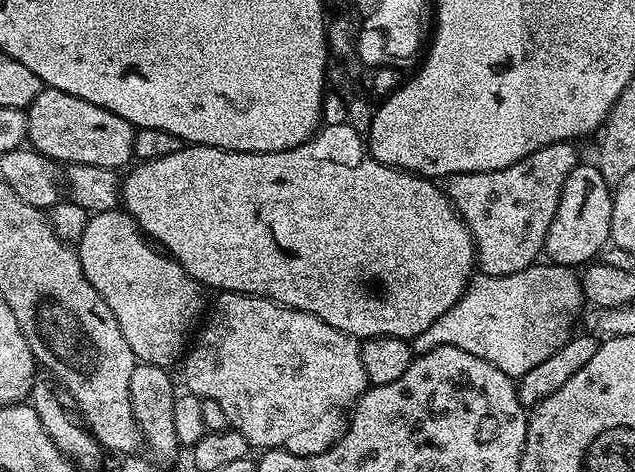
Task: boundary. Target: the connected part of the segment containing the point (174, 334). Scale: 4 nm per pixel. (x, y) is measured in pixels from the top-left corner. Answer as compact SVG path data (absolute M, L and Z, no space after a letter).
M120 208L92 214L75 248L83 275L99 291L103 303L111 307L134 358L165 368L178 362L186 352L189 331L202 316L203 289L197 280L179 262L150 244L136 221Z

